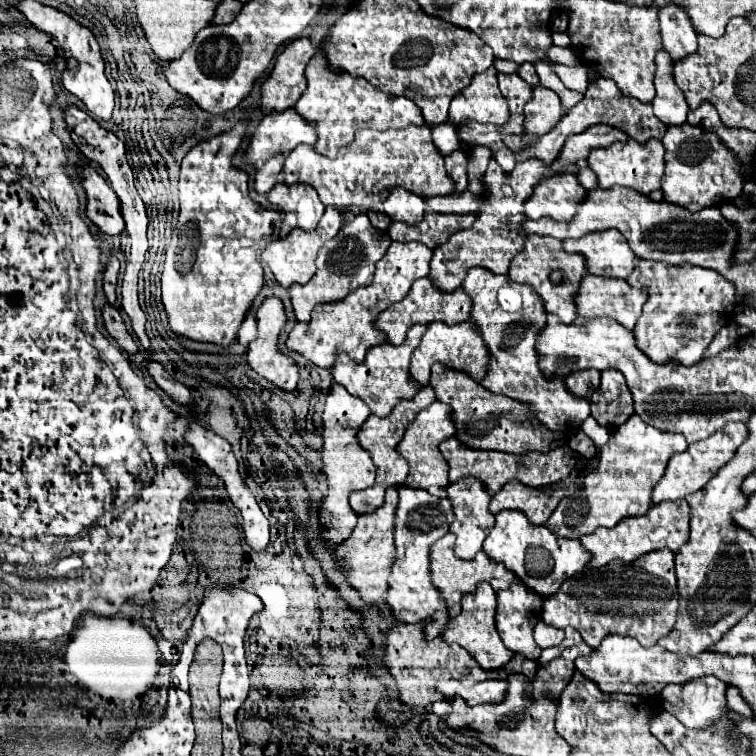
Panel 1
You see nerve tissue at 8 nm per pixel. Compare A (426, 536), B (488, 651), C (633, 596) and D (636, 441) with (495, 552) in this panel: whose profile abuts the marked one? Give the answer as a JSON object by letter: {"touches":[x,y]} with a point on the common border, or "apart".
{"A":"apart","B":"apart","C":{"touches":[564,581]},"D":{"touches":[559,536]}}

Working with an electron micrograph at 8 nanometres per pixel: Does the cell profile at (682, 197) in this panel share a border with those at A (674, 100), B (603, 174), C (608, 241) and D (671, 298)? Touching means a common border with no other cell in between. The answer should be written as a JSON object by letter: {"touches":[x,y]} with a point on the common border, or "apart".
{"A":{"touches":[676,125]},"B":{"touches":[664,162]},"C":"apart","D":"apart"}

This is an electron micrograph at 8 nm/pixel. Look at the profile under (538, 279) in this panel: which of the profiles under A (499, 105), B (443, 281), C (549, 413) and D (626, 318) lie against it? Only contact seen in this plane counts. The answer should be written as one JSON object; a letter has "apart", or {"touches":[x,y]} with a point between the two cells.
{"A":"apart","B":{"touches":[515,254]},"C":{"touches":[531,289]},"D":{"touches":[575,294]}}

